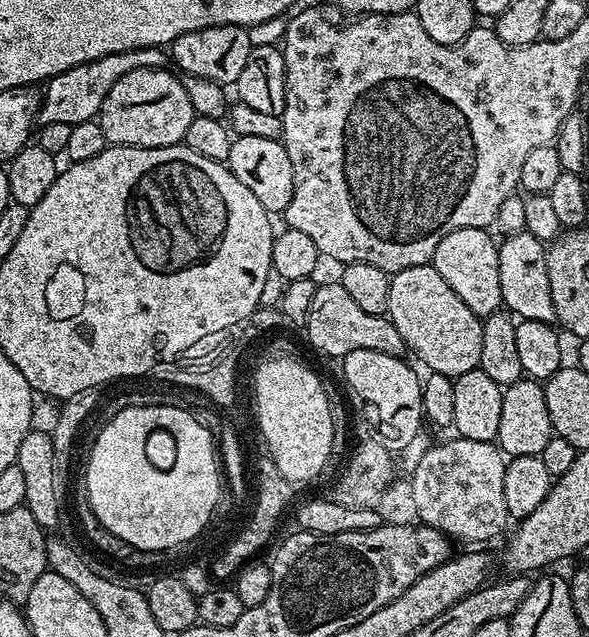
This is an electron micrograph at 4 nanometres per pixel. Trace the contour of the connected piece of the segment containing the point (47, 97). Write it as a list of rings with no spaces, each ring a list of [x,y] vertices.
[[[138,46],[135,50],[113,52],[113,56],[101,56],[97,60],[77,64],[77,68],[69,68],[69,72],[61,72],[57,76],[48,78],[41,94],[38,121],[69,124],[71,127],[92,121],[105,104],[109,88],[113,88],[113,84],[117,84],[121,76],[141,68],[160,69],[164,65],[163,58],[165,62],[165,54],[160,47]]]

